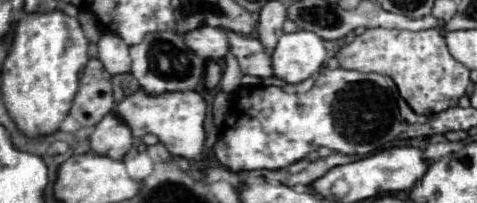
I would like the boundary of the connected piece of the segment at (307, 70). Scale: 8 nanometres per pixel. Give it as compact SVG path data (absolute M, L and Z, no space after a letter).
M310 31L284 33L272 53L274 77L296 85L314 77L326 61L324 41Z

